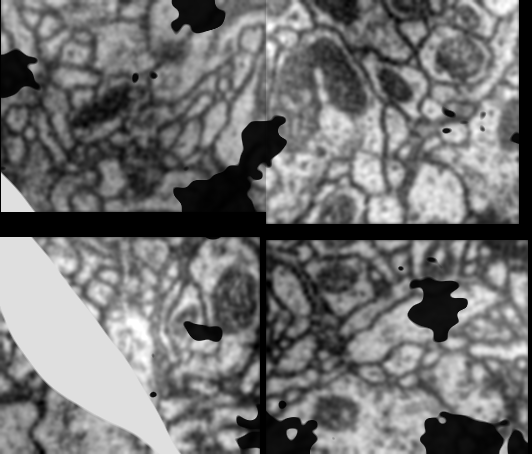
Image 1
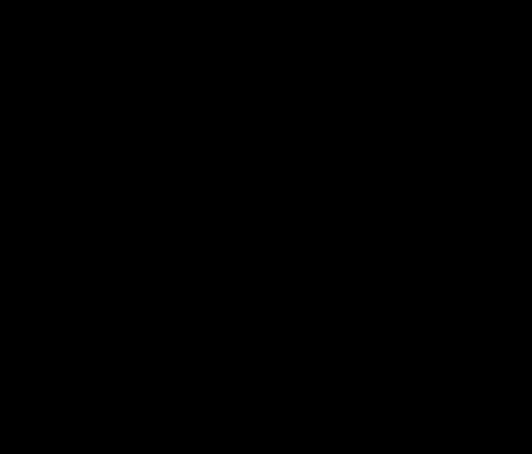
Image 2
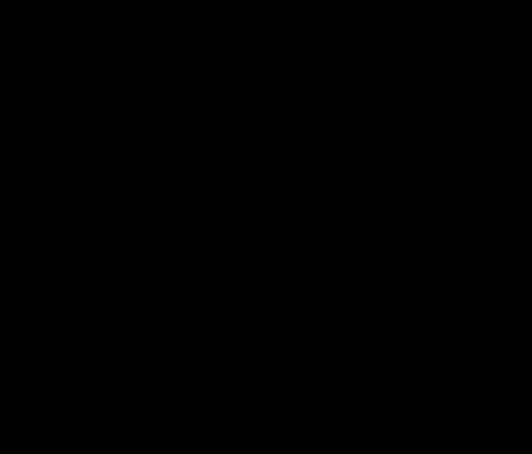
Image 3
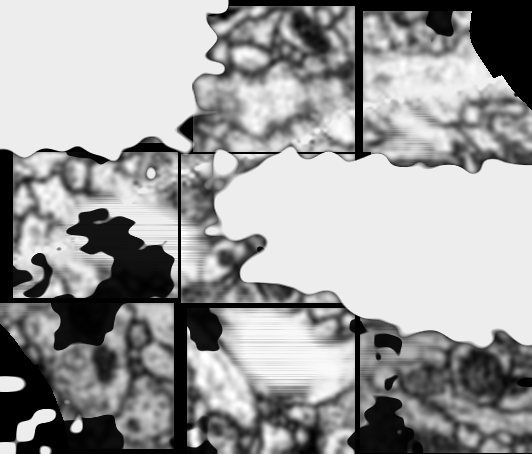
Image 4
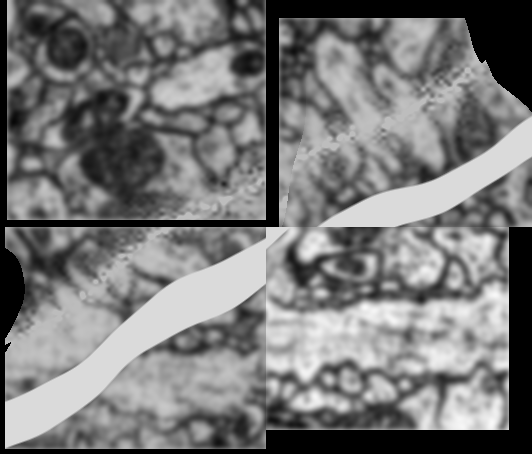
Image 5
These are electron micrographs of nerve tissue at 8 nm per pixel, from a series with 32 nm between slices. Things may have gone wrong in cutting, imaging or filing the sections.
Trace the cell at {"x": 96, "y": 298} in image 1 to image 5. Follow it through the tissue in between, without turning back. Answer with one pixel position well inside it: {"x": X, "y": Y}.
{"x": 350, "y": 382}

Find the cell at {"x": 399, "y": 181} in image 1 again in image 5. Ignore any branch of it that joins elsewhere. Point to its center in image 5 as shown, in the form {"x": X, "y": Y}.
{"x": 226, "y": 112}

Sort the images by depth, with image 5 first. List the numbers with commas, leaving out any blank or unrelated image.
5, 4, 1

